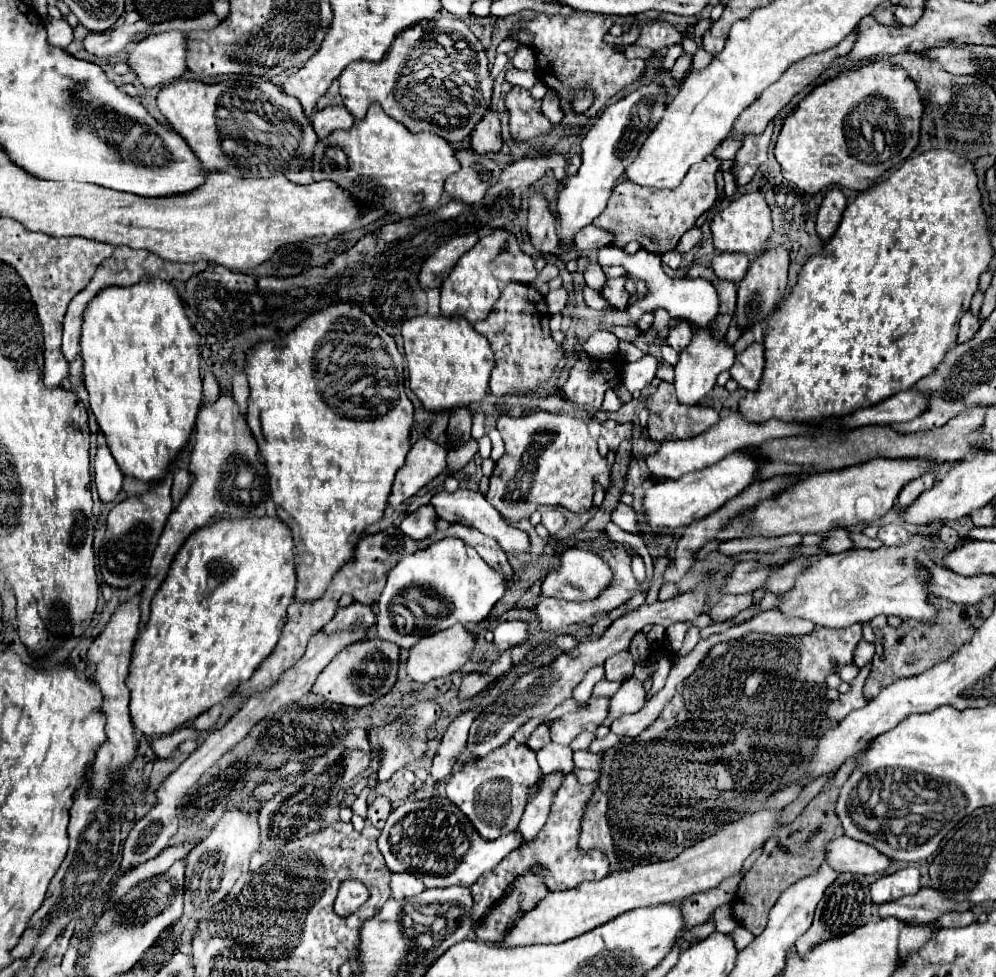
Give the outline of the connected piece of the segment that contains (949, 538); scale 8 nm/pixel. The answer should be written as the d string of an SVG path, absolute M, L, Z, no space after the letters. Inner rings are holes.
M941 527L937 535L939 535L939 541L943 541L945 545L955 545L957 541L959 541L959 543L969 541L969 539L959 539L959 537L957 537L957 531L951 529L951 527Z

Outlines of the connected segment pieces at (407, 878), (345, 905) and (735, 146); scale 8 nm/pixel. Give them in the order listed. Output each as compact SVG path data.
M393 873L391 875L391 891L395 899L413 899L423 889L425 885L413 873Z
M345 879L345 883L341 883L341 887L339 887L339 893L337 893L333 909L335 909L337 915L347 917L353 911L357 911L367 899L369 899L369 891L361 881Z
M723 141L721 143L721 161L731 161L733 155L739 151L741 141Z

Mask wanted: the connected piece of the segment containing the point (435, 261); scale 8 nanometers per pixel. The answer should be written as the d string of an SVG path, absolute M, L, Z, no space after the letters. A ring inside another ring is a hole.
M467 233L461 237L451 239L443 247L439 247L423 265L419 283L421 287L441 287L443 279L449 275L449 271L457 265L461 255L469 251L477 243L477 233Z

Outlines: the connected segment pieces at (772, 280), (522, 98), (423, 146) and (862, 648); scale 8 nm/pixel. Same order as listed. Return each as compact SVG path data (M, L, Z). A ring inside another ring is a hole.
M783 247L767 249L767 251L757 255L757 259L749 265L747 275L743 277L743 281L737 285L737 311L735 311L735 319L737 319L739 327L747 329L753 323L763 321L769 315L769 311L775 309L777 301L785 293L787 267L789 267L789 255L787 255L787 251Z
M513 87L505 95L505 107L511 115L509 131L515 139L531 139L549 133L551 123L541 115L541 101L535 101L527 89Z
M373 103L373 107L369 107L365 119L355 121L351 129L333 131L329 137L319 141L315 147L315 155L313 155L313 179L315 181L333 179L335 183L341 183L341 187L345 187L347 191L353 191L353 195L357 195L357 199L383 207L385 211L389 211L389 217L393 215L393 219L415 215L421 209L439 207L441 195L443 195L443 183L445 183L447 175L457 171L457 167L459 167L459 163L455 159L455 151L451 149L451 145L445 139L441 139L439 135L427 133L427 131L409 133L405 125L397 123L395 119L389 119L389 115L385 115L385 111L381 109L379 103ZM417 191L423 193L421 203L415 201Z
M861 641L861 643L857 643L857 647L855 647L855 653L853 653L853 665L857 665L857 667L863 667L871 657L873 657L873 653L875 653L875 647L871 645L871 643L867 643L867 641Z

